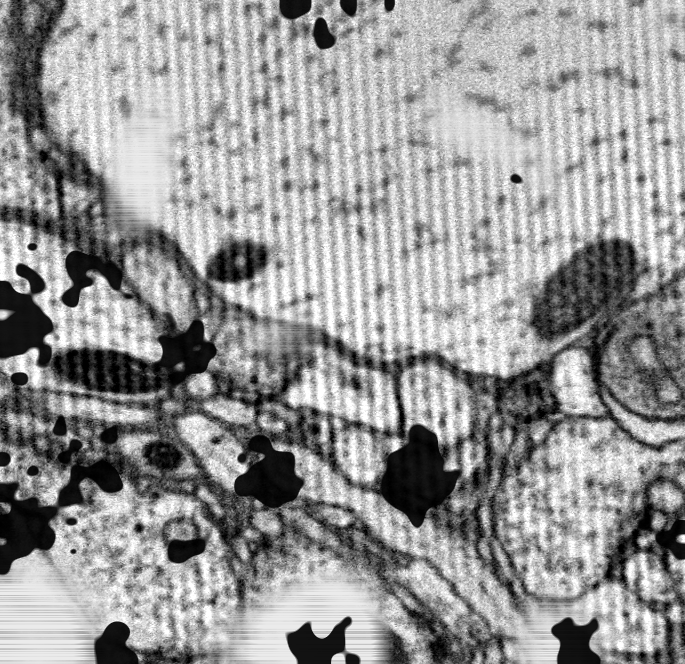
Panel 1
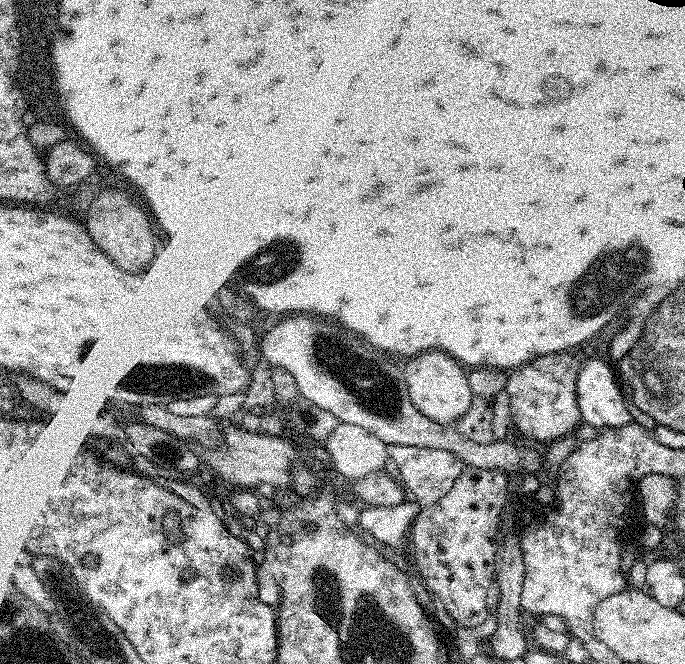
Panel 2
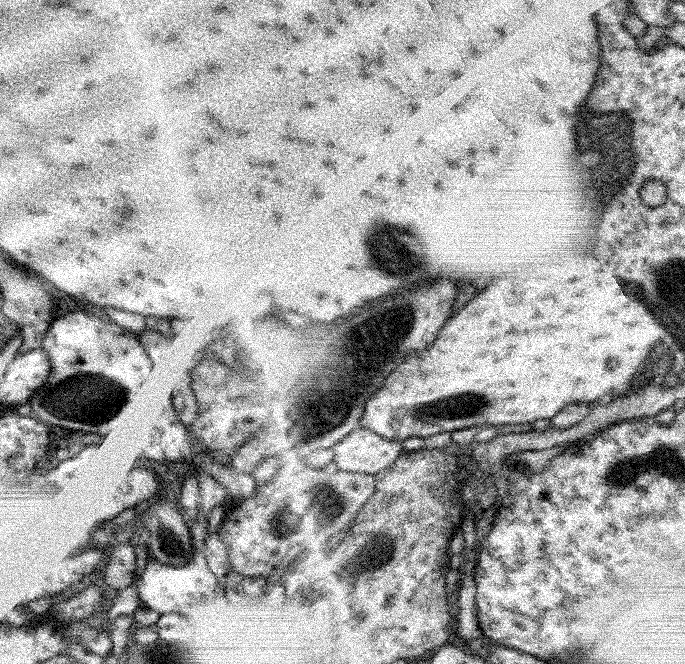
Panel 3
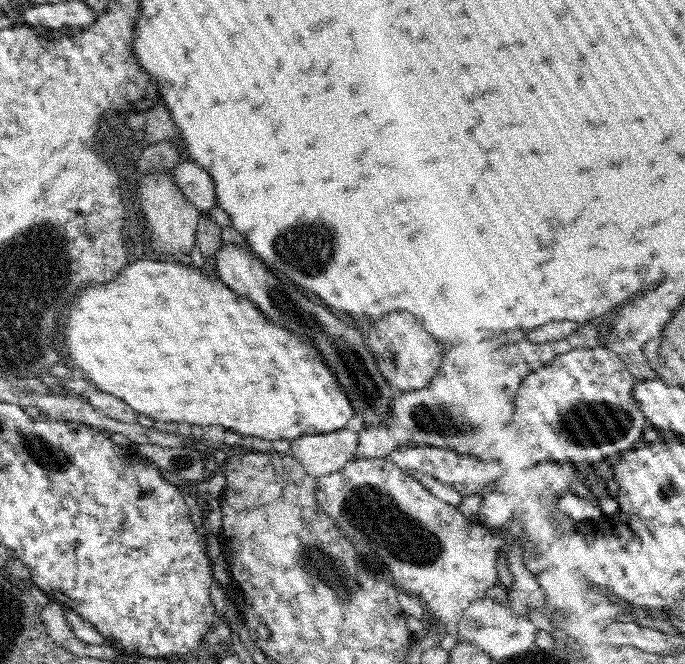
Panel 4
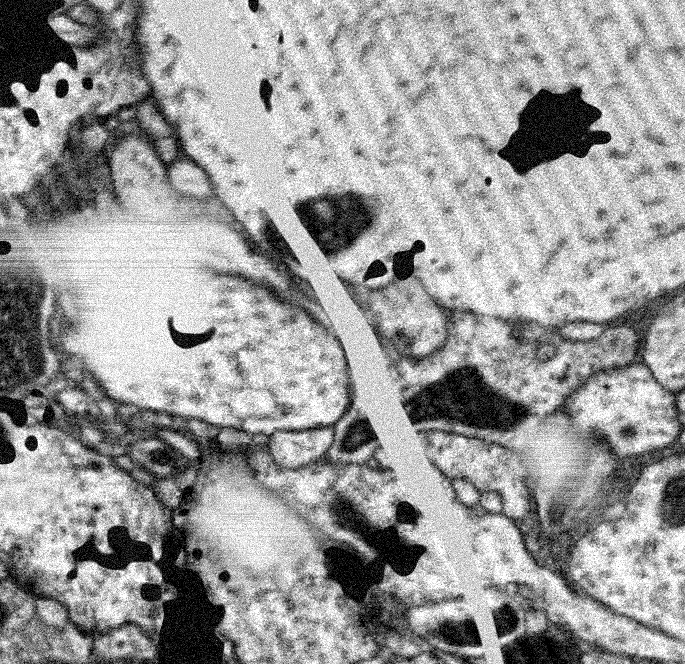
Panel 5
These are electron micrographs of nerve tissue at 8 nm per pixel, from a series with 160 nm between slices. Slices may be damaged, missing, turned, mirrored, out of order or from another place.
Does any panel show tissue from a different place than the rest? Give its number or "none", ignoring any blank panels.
none

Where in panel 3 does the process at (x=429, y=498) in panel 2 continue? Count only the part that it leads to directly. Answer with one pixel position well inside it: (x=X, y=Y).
(x=266, y=445)

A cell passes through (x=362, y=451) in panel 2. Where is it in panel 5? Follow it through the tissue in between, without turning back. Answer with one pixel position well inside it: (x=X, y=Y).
(x=291, y=449)

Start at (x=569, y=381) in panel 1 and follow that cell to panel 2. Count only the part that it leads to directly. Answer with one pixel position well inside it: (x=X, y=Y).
(x=600, y=398)

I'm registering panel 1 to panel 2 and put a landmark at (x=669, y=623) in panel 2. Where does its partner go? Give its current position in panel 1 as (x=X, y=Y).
(x=655, y=618)

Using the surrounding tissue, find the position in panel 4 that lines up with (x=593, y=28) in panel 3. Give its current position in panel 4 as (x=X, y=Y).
(x=121, y=1)

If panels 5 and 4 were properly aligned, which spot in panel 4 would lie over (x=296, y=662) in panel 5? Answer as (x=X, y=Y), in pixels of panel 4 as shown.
(x=325, y=663)

